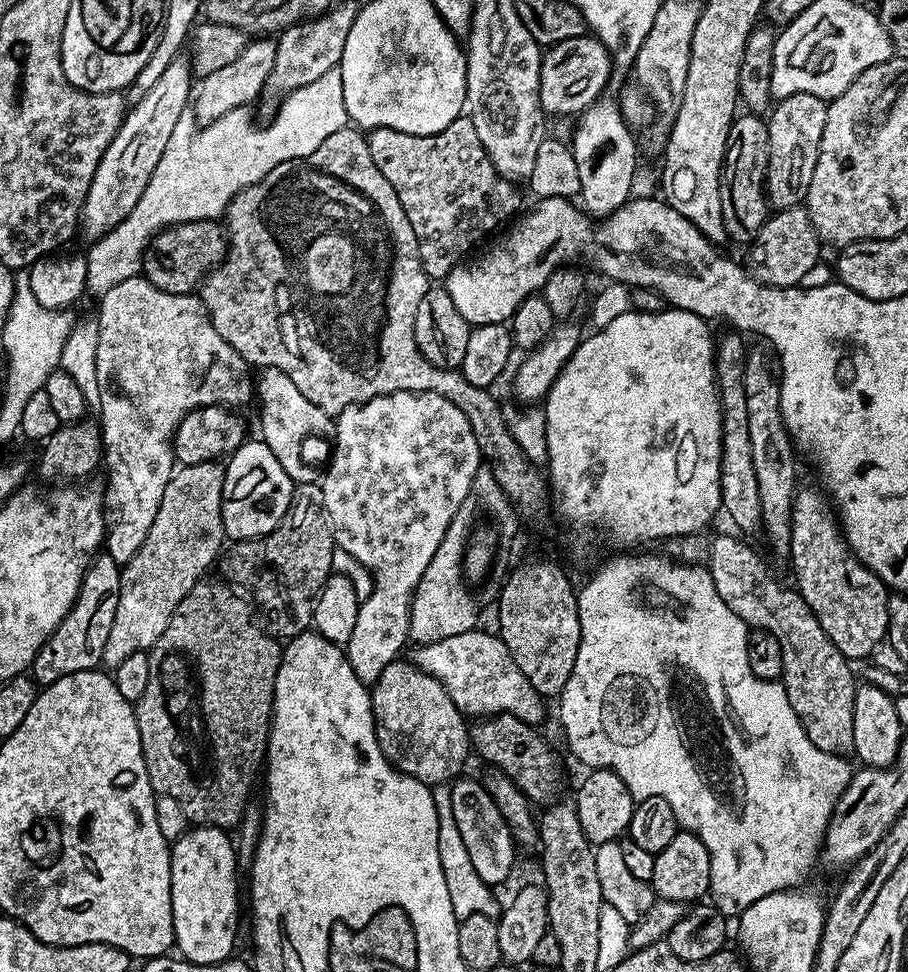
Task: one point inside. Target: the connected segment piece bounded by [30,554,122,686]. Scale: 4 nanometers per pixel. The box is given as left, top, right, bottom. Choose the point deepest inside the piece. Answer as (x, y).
(78, 645)

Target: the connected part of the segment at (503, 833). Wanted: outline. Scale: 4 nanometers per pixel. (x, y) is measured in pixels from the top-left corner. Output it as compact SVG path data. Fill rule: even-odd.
M460 778L451 785L452 805L454 806L454 822L458 822L458 831L462 833L462 842L466 842L466 850L470 853L470 862L482 882L489 886L497 886L512 872L516 864L518 845L508 829L506 818L498 810L494 798L477 780Z

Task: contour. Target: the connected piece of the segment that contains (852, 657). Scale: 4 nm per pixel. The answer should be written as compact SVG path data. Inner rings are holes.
M797 487L792 503L788 556L796 575L794 588L826 630L826 638L849 662L857 662L871 657L875 646L886 640L890 589L848 548L829 497L816 488Z

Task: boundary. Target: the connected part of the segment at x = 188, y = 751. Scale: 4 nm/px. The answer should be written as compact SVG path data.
M201 579L178 602L178 610L174 610L162 638L148 652L150 682L146 682L146 694L135 701L134 707L153 792L175 798L193 825L232 830L250 803L252 783L255 780L257 783L266 760L274 678L278 674L282 644L262 624L260 629L247 595L239 596L231 583L208 579Z

